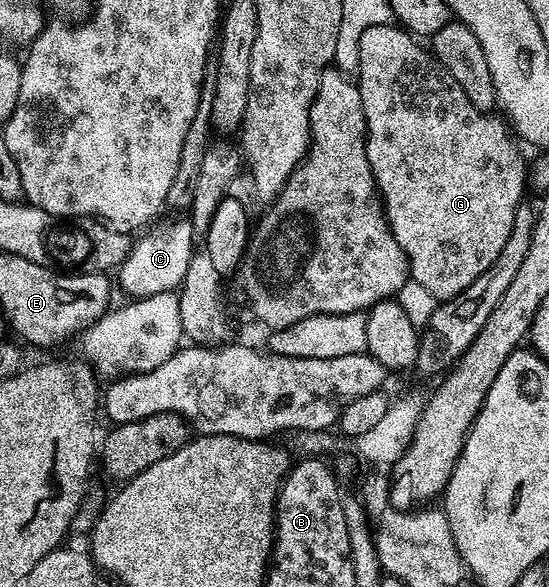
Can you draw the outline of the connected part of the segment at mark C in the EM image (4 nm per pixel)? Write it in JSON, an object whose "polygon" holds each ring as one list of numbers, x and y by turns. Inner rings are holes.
{"polygon":[[188,217,173,219,176,219,173,223,164,223,161,227,153,226,145,230,139,236,141,239,137,238,133,242,126,261,120,263,118,268,120,287,133,300,146,299,163,291,176,291,184,282,186,269,194,254,192,220]]}

